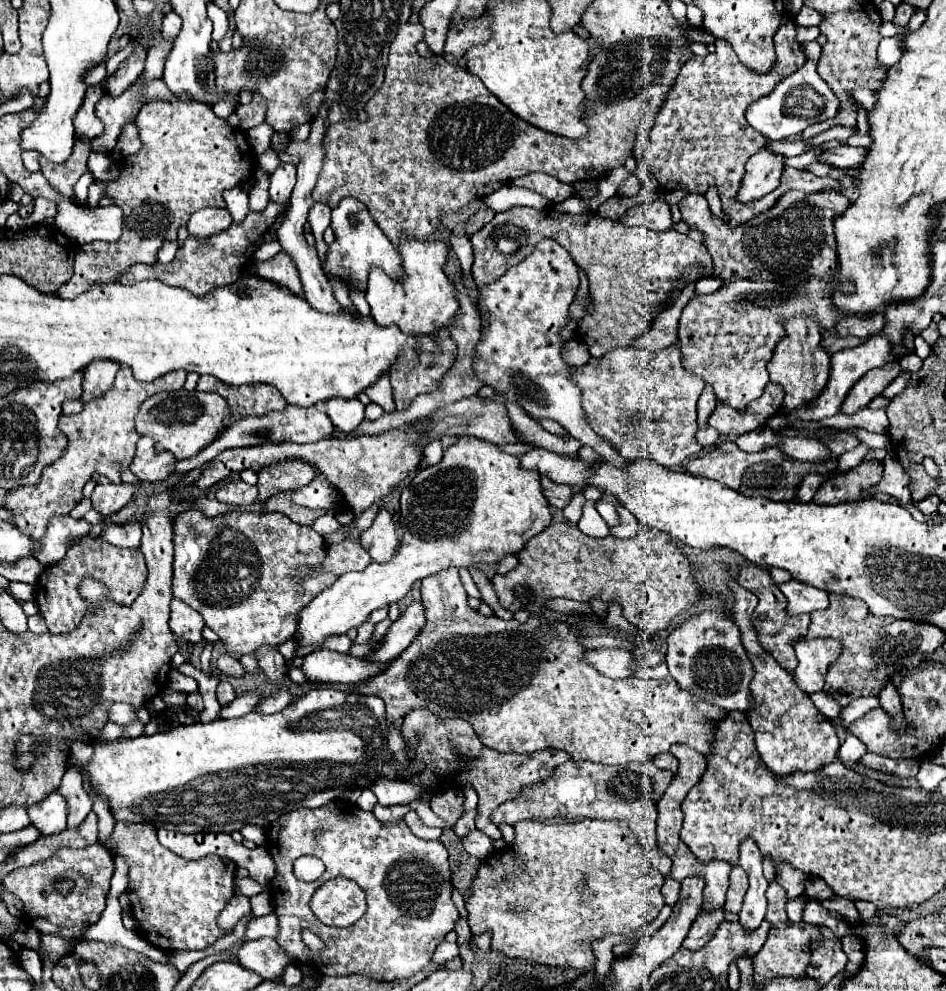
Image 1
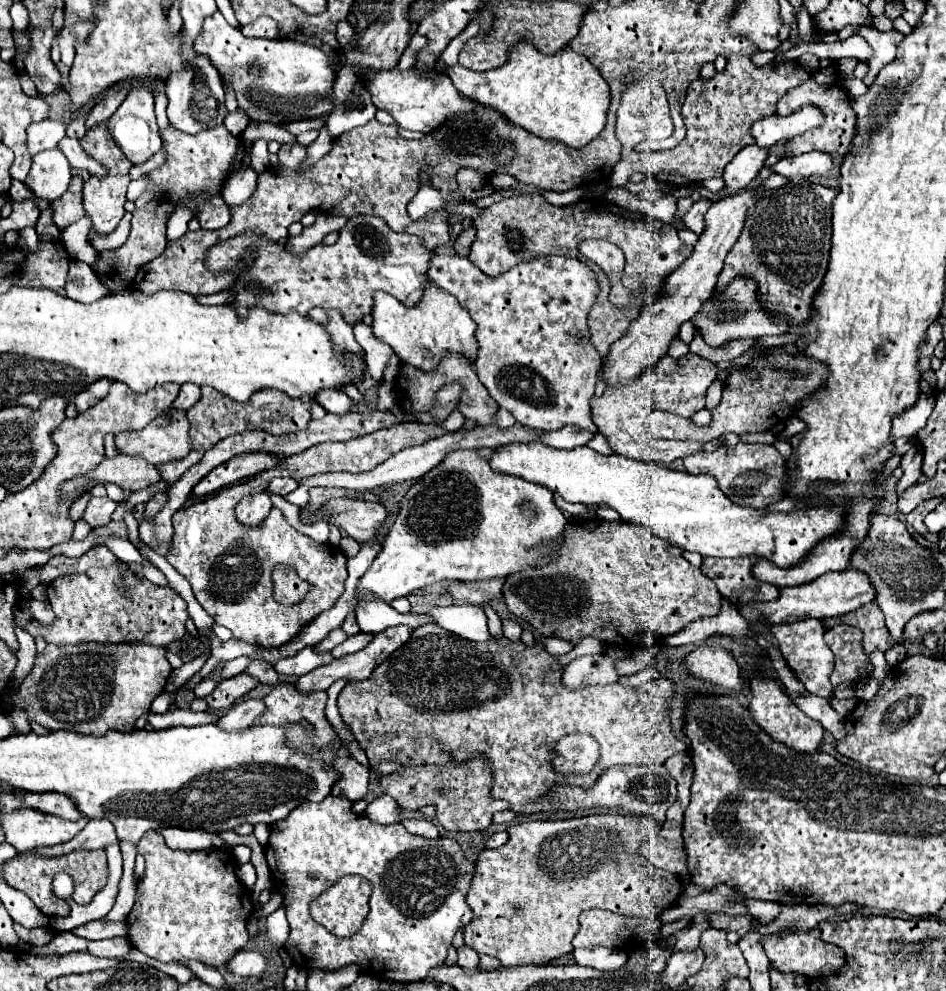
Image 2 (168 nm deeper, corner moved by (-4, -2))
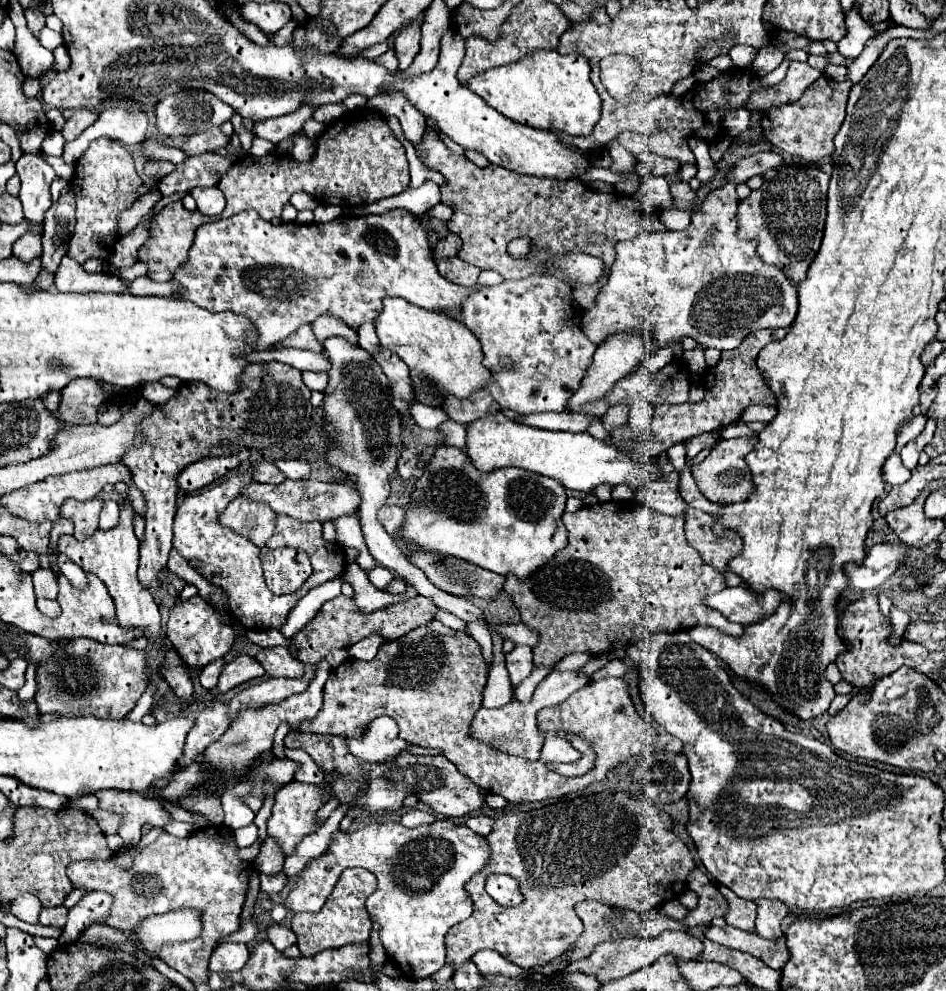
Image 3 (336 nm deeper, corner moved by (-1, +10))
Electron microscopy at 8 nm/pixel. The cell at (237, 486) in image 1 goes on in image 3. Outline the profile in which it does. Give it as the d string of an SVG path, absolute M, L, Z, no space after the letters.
M236 497L222 513L220 523L236 535L244 535L258 547L264 547L266 541L274 535L276 513L270 511L264 503L252 503L246 497Z

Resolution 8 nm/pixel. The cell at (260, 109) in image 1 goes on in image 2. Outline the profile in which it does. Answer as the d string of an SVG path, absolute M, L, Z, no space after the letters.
M259 17L257 21L241 27L241 33L249 38L267 38L277 39L279 35L279 27L273 19L269 17Z

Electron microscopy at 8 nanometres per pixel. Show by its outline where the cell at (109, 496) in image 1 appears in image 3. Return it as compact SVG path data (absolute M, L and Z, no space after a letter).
M66 499L64 507L60 507L60 517L70 519L74 523L74 537L78 541L84 541L98 529L100 507L102 507L100 499L90 499L90 501Z

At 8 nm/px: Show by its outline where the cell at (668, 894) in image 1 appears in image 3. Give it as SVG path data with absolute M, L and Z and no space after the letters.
M718 885L718 889L720 889L720 893L724 895L724 899L728 903L728 911L724 913L724 921L732 927L751 933L756 932L756 905L754 905L754 901L740 899L734 891L730 891L724 885Z

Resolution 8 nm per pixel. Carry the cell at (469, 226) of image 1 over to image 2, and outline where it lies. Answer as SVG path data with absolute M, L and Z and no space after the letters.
M469 225L469 227L457 237L457 241L455 241L455 251L457 251L459 255L469 255L469 247L471 247L473 239L475 239L475 227Z

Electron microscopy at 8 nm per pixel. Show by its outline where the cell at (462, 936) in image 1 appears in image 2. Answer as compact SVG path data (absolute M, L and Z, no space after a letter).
M463 945L461 949L459 949L459 961L457 961L463 969L469 969L469 971L475 971L477 969L477 963L479 963L479 955L471 949L471 947L467 947L467 945Z

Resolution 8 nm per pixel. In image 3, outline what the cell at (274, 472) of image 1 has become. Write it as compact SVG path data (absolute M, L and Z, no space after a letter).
M260 459L260 461L256 461L256 463L252 463L252 467L254 467L254 481L258 481L258 483L282 483L286 477L284 475L280 475L280 471L268 461L268 459Z

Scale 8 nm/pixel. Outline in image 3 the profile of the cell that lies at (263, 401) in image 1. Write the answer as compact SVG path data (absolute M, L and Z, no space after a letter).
M276 361L244 367L240 391L236 393L222 393L206 383L182 383L168 403L154 405L152 415L140 423L140 435L144 435L144 439L140 439L122 461L132 471L136 487L146 497L146 539L140 543L138 579L158 605L162 603L160 573L164 571L172 549L178 493L176 475L186 465L204 457L284 447L304 433L310 433L312 411L310 389L302 383L302 373Z

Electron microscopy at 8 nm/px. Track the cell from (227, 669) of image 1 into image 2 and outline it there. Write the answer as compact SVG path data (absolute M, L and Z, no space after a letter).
M253 661L247 669L245 669L247 675L255 677L259 683L263 685L275 685L279 681L279 675L277 671L269 665L269 663L263 663L263 661Z

